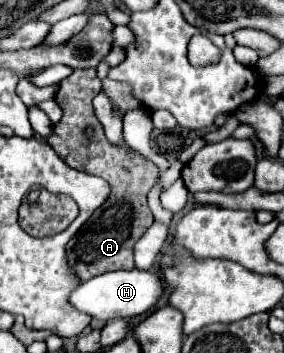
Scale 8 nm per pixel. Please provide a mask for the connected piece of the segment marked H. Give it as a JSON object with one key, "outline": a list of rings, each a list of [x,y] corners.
{"outline":[[[112,271],[98,277],[92,277],[90,281],[80,283],[72,295],[68,295],[68,303],[72,307],[80,309],[80,313],[90,315],[96,321],[112,321],[122,317],[138,317],[146,313],[150,307],[156,305],[156,301],[168,291],[168,287],[158,279],[152,271]]]}

